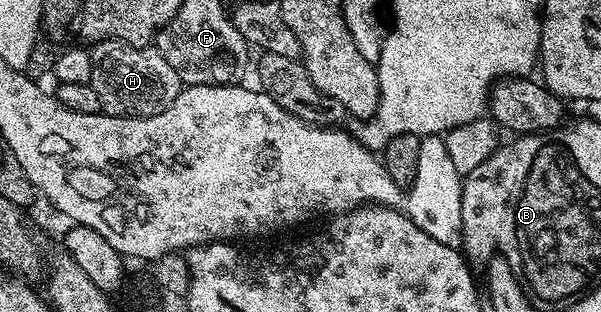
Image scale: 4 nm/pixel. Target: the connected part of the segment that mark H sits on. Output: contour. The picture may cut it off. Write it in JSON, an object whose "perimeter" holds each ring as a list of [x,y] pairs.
{"perimeter":[[[102,40],[89,49],[92,62],[92,78],[89,84],[96,90],[96,98],[100,98],[102,112],[107,116],[151,116],[160,114],[178,97],[184,85],[182,79],[164,62],[157,47],[134,48],[121,40]]]}

